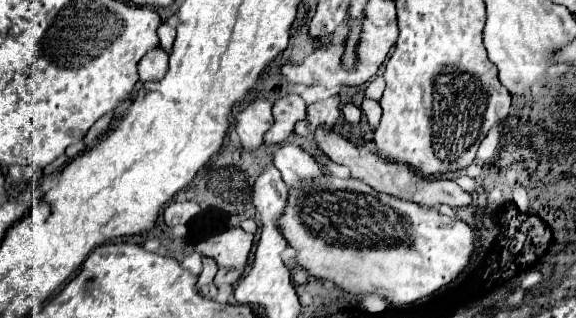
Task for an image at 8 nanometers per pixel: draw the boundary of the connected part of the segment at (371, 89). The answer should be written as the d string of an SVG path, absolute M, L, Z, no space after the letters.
M375 77L375 79L369 83L369 87L365 89L365 99L375 99L375 101L379 101L381 95L383 95L383 89L385 89L383 77Z

